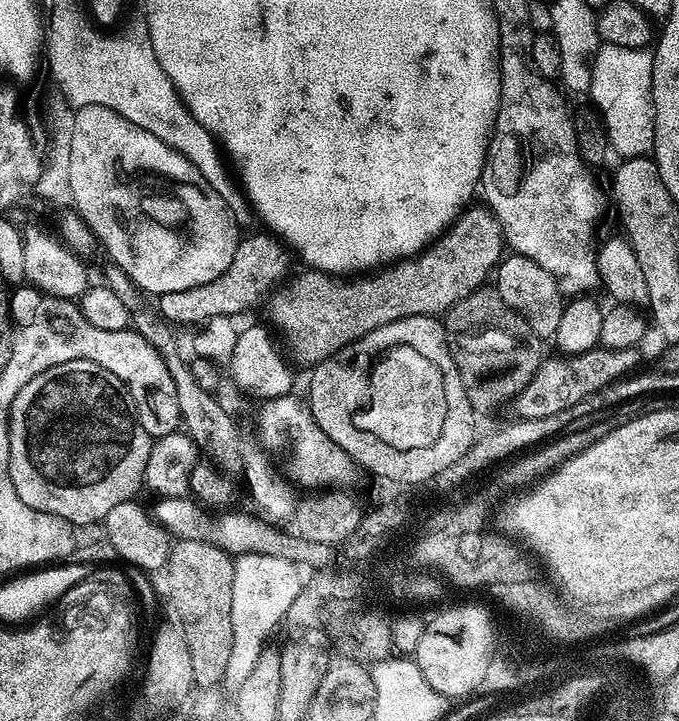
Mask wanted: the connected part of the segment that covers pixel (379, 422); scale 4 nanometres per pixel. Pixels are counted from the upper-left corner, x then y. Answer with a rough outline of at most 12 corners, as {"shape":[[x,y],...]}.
{"shape":[[408,344],[377,359],[352,436],[428,452],[448,424],[440,360]]}

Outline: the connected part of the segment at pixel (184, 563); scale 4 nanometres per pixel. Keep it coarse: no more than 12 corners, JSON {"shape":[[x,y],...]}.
{"shape":[[173,543],[172,595],[196,687],[213,689],[233,642],[233,557]]}

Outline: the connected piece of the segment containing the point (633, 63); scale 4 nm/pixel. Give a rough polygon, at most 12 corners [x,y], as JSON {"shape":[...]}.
{"shape":[[601,43],[590,98],[620,158],[654,149],[653,53]]}

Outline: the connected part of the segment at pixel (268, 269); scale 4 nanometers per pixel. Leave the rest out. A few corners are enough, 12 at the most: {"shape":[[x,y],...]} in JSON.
{"shape":[[279,236],[241,239],[214,282],[155,301],[161,320],[204,326],[258,307],[289,279]]}

